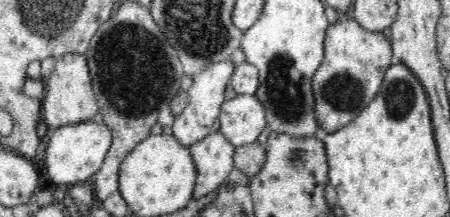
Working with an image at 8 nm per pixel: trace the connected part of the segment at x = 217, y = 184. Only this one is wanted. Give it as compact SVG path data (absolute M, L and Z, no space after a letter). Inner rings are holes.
M210 133L208 137L189 147L192 161L196 164L194 200L203 198L220 189L235 168L236 147L222 133Z

